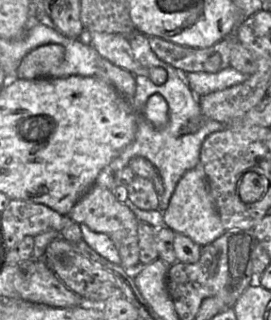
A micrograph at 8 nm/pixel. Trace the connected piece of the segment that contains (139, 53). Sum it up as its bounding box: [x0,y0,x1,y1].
[96,32,226,212]

